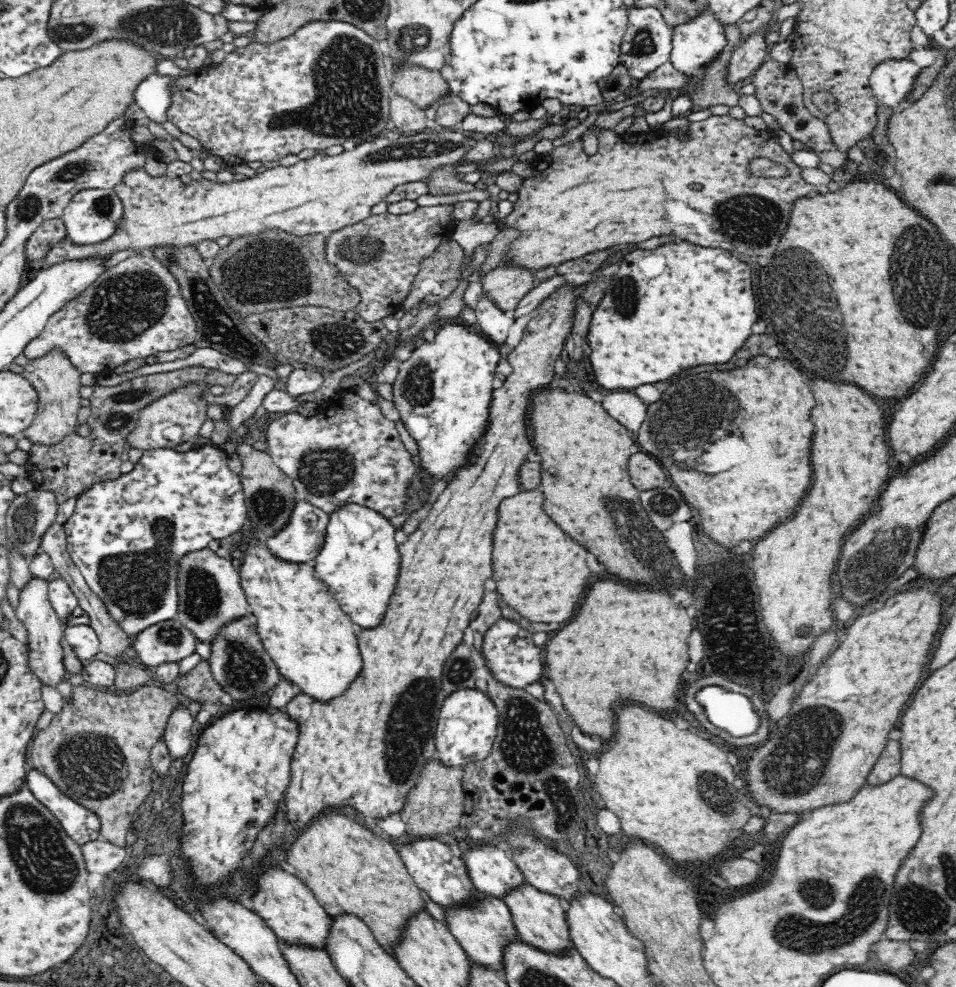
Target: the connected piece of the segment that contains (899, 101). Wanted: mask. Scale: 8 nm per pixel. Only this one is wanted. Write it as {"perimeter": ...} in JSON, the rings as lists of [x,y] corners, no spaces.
{"perimeter":[[[910,58],[906,59],[888,59],[883,60],[874,71],[871,72],[869,78],[869,85],[871,86],[874,96],[880,105],[890,107],[893,110],[899,110],[904,107],[903,100],[911,93],[918,74],[920,74],[920,67]]]}

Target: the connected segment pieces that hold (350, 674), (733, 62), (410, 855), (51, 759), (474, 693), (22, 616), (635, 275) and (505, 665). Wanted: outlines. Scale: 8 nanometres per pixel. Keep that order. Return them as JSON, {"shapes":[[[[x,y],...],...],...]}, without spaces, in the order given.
{"shapes":[[[[249,536],[251,549],[243,554],[238,568],[243,593],[250,605],[250,615],[254,617],[261,643],[272,657],[281,677],[300,687],[306,695],[328,702],[346,688],[362,670],[363,660],[360,655],[354,621],[339,607],[327,584],[317,577],[315,567],[306,563],[296,563],[272,555],[264,541],[255,542],[256,537]]],[[[770,25],[767,28],[750,34],[742,46],[732,52],[730,56],[728,73],[728,83],[734,85],[739,80],[752,76],[761,64],[765,61],[768,54],[768,42],[765,35],[770,31]]],[[[414,838],[413,841],[397,846],[397,849],[401,861],[406,865],[416,886],[424,892],[427,898],[432,899],[442,908],[452,908],[458,903],[467,903],[478,892],[470,879],[464,861],[456,857],[448,845],[438,841],[438,838]]],[[[143,685],[136,688],[131,693],[111,692],[107,688],[88,688],[88,686],[76,686],[73,687],[71,702],[64,701],[62,710],[57,714],[53,714],[53,718],[46,729],[38,730],[31,740],[29,746],[29,752],[27,755],[27,768],[32,768],[42,772],[48,779],[54,782],[54,785],[60,789],[68,798],[75,800],[78,804],[84,806],[84,808],[94,812],[94,815],[98,815],[100,819],[99,836],[102,840],[110,841],[112,844],[116,844],[125,848],[126,846],[126,832],[131,826],[133,816],[137,809],[143,804],[144,799],[155,788],[155,783],[152,781],[153,767],[151,766],[150,754],[152,748],[158,744],[159,738],[165,733],[167,722],[171,712],[176,705],[179,705],[178,697],[175,695],[175,691],[166,691],[162,686],[157,685]]],[[[460,688],[446,696],[439,708],[437,727],[435,730],[435,748],[437,759],[446,767],[464,767],[470,762],[486,760],[492,752],[497,733],[498,711],[494,701],[486,693],[476,688]]],[[[32,575],[27,585],[20,589],[19,604],[15,612],[17,618],[28,631],[28,665],[30,665],[30,669],[34,671],[42,684],[45,683],[56,687],[58,682],[64,680],[66,670],[71,674],[78,674],[83,670],[83,665],[74,654],[64,656],[60,646],[64,626],[49,601],[48,584],[48,581]]],[[[686,240],[680,242],[671,242],[654,248],[653,250],[638,249],[630,250],[624,259],[620,261],[618,272],[610,278],[610,284],[606,287],[606,292],[600,303],[594,309],[590,332],[588,332],[587,343],[592,348],[589,355],[591,368],[594,370],[594,377],[599,386],[608,388],[612,391],[633,392],[640,384],[652,384],[652,382],[660,382],[660,380],[668,380],[674,374],[678,374],[684,368],[690,366],[700,366],[700,364],[724,364],[728,362],[736,350],[742,348],[744,340],[752,334],[752,325],[759,320],[756,307],[756,299],[752,291],[752,270],[748,264],[745,264],[736,256],[732,256],[730,251],[723,248],[701,247],[690,244]]],[[[500,617],[496,624],[490,626],[484,634],[484,644],[482,644],[482,655],[488,670],[494,673],[498,681],[508,685],[508,687],[522,689],[528,684],[538,682],[544,674],[545,659],[542,654],[543,646],[534,644],[532,638],[528,638],[526,630],[520,630],[520,626],[504,617]]]]}

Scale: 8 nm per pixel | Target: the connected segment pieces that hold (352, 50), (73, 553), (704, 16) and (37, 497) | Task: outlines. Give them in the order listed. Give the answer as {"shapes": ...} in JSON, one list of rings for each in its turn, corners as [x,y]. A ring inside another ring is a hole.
{"shapes":[[[[313,20],[304,23],[282,40],[273,43],[252,41],[247,46],[236,47],[232,52],[226,53],[225,58],[222,64],[203,67],[195,73],[174,80],[172,102],[170,102],[168,112],[166,112],[165,120],[173,122],[182,132],[197,138],[209,154],[223,158],[227,164],[248,164],[254,160],[258,160],[258,162],[280,160],[288,154],[297,155],[306,148],[313,148],[317,151],[330,148],[334,144],[341,144],[346,150],[350,150],[350,148],[354,148],[364,141],[374,140],[380,132],[384,131],[384,128],[390,128],[389,102],[394,90],[389,72],[385,68],[384,54],[378,47],[378,40],[353,24],[337,20]]],[[[208,443],[205,445],[195,444],[188,452],[178,452],[174,449],[150,449],[143,452],[130,472],[126,474],[122,473],[118,478],[112,480],[97,482],[77,496],[73,514],[63,523],[63,529],[67,538],[67,552],[83,574],[87,585],[104,601],[108,614],[130,637],[136,636],[151,624],[177,618],[179,596],[177,593],[178,580],[175,576],[179,573],[181,556],[187,555],[190,552],[198,552],[202,548],[208,548],[210,541],[222,540],[240,531],[244,524],[248,524],[249,509],[245,503],[246,497],[242,488],[240,475],[230,470],[228,464],[230,460],[230,454],[224,451],[222,447]]],[[[706,7],[701,13],[694,15],[689,21],[684,24],[672,27],[673,47],[669,56],[669,62],[680,73],[688,76],[689,80],[683,87],[679,88],[680,95],[672,101],[672,118],[680,118],[686,116],[689,112],[695,109],[690,99],[692,88],[702,80],[707,67],[714,63],[714,60],[726,48],[727,38],[725,28],[714,15],[712,7]]],[[[34,490],[18,495],[11,503],[6,513],[6,532],[13,550],[18,550],[26,559],[40,553],[40,542],[43,532],[46,532],[55,522],[57,506],[56,495],[52,491]]]]}

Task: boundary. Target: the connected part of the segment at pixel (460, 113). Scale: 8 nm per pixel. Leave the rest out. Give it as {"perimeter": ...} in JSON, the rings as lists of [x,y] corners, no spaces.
{"perimeter":[[[450,92],[442,95],[425,109],[428,120],[441,126],[456,126],[467,114],[471,113],[471,106],[456,94]]]}

